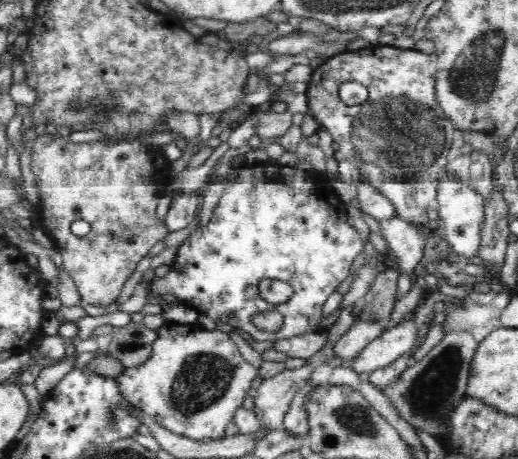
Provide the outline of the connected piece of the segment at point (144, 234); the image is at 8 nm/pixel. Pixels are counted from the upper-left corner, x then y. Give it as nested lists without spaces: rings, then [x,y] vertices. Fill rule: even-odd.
[[[45,132],[34,141],[32,163],[30,163],[30,167],[34,174],[35,181],[38,184],[38,190],[40,190],[40,200],[35,205],[34,210],[37,212],[40,220],[42,220],[42,230],[46,233],[46,236],[52,240],[55,250],[60,253],[64,270],[68,272],[68,275],[70,275],[72,281],[74,281],[74,285],[78,288],[78,292],[80,292],[80,296],[82,297],[82,302],[94,306],[109,306],[114,305],[114,303],[116,304],[116,300],[122,293],[122,288],[128,279],[130,279],[130,276],[134,274],[137,264],[147,257],[152,247],[154,247],[158,241],[162,242],[170,233],[165,223],[163,223],[157,215],[157,205],[160,197],[163,196],[162,193],[164,193],[166,185],[168,185],[166,181],[168,181],[168,173],[172,171],[172,162],[168,163],[168,158],[164,159],[164,157],[158,157],[158,155],[160,155],[160,153],[152,153],[152,151],[148,153],[146,149],[142,149],[142,142],[140,142],[139,139],[137,142],[134,140],[134,143],[122,141],[122,143],[116,145],[116,143],[108,141],[108,137],[106,137],[104,143],[91,141],[84,142],[83,144],[75,144],[64,137],[61,137],[59,134],[51,136]],[[80,219],[88,222],[92,226],[91,231],[85,237],[77,237],[71,231],[72,223]]]

